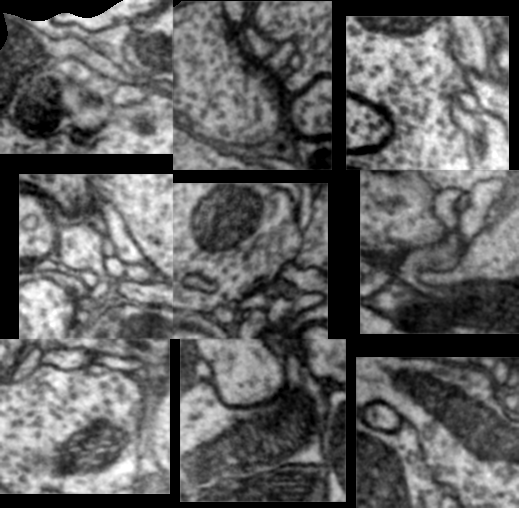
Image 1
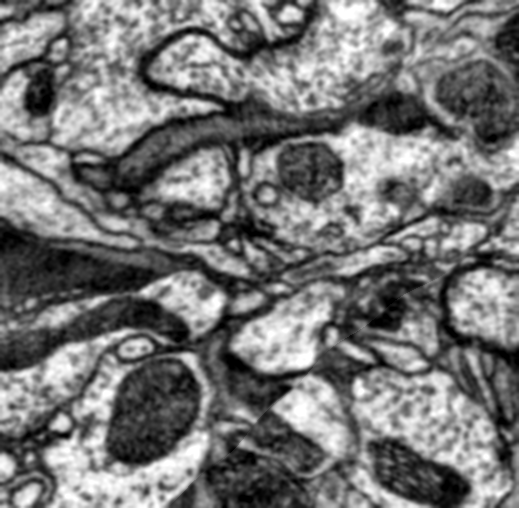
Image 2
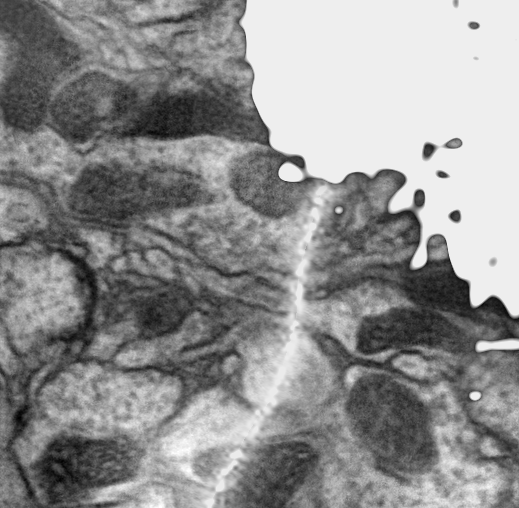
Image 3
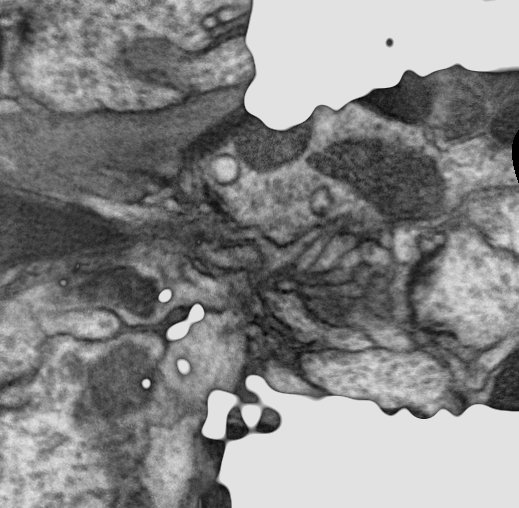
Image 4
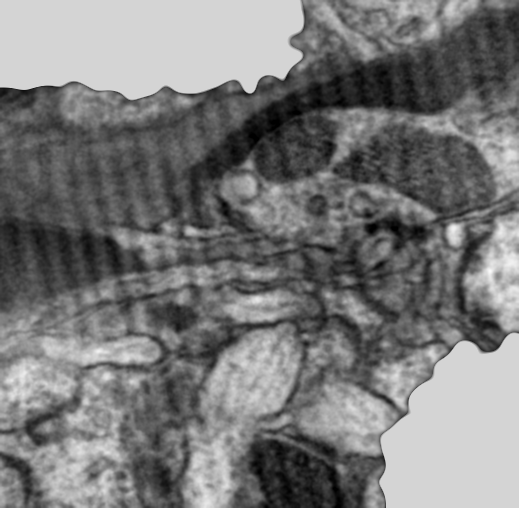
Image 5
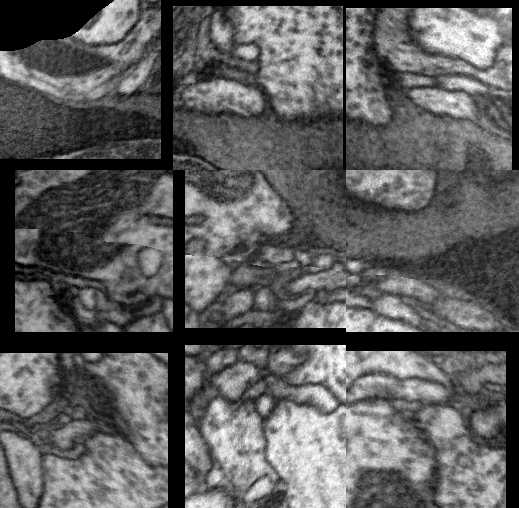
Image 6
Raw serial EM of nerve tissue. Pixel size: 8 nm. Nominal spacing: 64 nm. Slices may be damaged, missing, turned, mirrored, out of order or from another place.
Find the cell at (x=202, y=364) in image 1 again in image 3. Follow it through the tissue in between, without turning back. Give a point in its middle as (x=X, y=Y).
(x=230, y=364)

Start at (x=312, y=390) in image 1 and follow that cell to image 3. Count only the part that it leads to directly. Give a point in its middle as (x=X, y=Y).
(x=214, y=436)

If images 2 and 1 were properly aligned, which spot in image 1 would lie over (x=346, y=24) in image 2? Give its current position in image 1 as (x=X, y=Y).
(x=196, y=41)

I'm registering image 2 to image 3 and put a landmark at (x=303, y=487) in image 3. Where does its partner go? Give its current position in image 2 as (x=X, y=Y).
(x=214, y=496)

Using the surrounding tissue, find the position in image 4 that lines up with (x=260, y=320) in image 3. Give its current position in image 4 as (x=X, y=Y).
(x=240, y=283)

